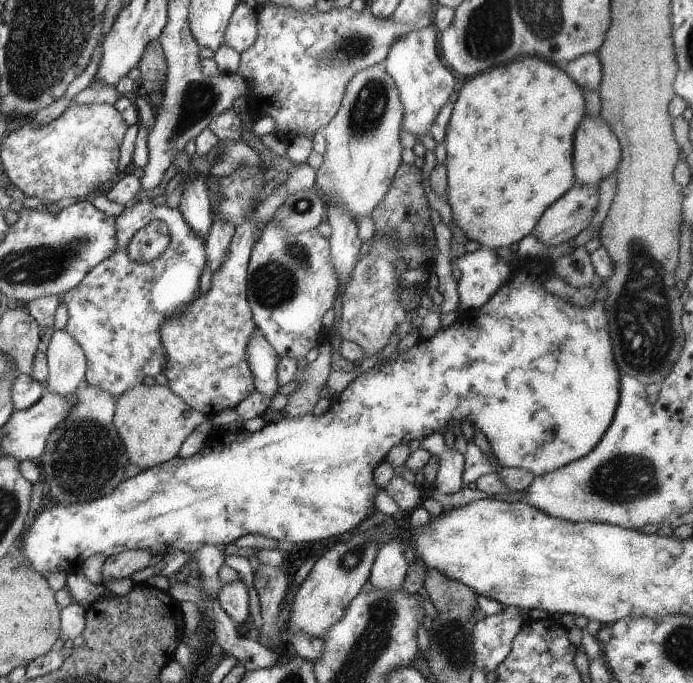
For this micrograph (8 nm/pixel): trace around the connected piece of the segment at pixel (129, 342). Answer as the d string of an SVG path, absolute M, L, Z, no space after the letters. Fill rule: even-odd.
M140 199L125 206L126 210L116 218L115 251L89 270L83 279L68 292L61 295L61 302L67 307L69 316L63 328L82 349L86 359L84 382L107 392L113 398L125 390L140 384L146 376L154 377L163 372L166 355L160 340L160 325L163 325L174 315L184 312L184 309L197 297L198 279L201 272L203 241L185 223L177 209L154 208L151 200L144 202ZM149 222L164 222L168 231L169 243L164 252L154 260L139 264L128 256L127 244L143 226Z

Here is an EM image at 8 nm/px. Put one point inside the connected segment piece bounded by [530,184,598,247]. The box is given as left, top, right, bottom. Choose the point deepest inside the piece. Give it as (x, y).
(566, 217)

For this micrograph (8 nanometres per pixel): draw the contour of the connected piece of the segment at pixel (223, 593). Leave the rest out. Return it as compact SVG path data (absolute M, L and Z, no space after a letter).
M240 580L221 587L216 593L216 600L219 601L225 614L233 621L235 628L237 625L243 625L248 617L248 598L246 587Z

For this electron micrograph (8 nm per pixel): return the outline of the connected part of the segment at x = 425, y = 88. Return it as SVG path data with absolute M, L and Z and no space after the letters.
M428 25L400 37L391 44L383 60L385 73L393 80L402 107L400 128L416 137L415 143L419 141L419 136L428 133L432 121L444 103L449 101L455 86L453 74L441 64L440 56L437 56L435 31L432 25Z

